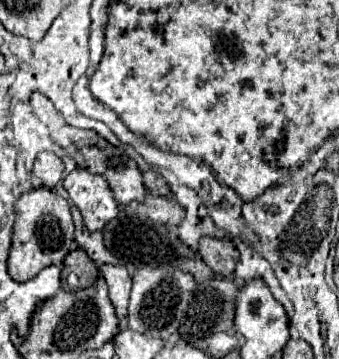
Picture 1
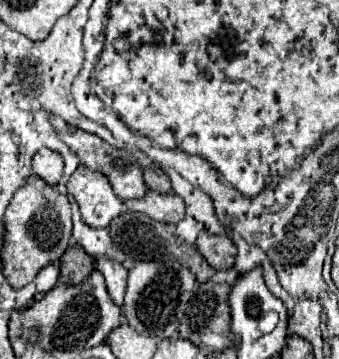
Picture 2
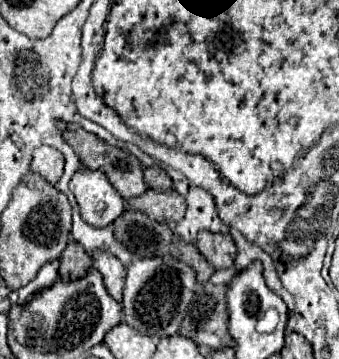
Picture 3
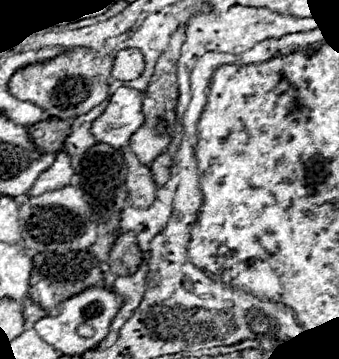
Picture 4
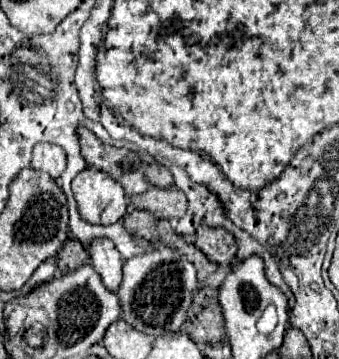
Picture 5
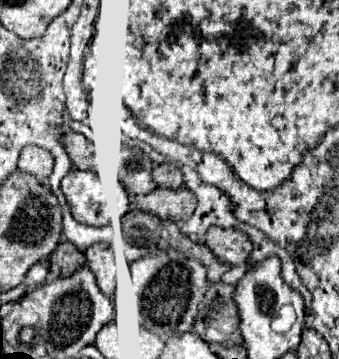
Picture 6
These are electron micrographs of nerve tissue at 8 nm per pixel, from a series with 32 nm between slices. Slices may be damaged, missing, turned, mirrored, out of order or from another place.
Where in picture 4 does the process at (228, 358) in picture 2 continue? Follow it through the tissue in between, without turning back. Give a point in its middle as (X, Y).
(31, 310)

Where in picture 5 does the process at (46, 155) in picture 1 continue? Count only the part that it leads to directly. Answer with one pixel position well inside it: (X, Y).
(52, 158)

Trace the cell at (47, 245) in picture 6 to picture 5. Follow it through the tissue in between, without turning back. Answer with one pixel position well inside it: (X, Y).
(34, 226)

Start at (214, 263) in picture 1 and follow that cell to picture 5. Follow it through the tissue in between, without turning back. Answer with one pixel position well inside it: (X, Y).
(216, 242)

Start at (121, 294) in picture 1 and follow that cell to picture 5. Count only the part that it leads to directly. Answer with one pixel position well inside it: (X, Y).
(107, 262)

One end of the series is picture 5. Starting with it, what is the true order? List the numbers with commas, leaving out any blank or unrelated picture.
5, 6, 3, 2, 4, 1

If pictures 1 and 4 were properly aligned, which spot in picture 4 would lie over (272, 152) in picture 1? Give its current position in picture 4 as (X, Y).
(239, 260)

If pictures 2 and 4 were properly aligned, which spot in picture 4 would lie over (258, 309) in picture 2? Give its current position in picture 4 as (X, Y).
(91, 316)

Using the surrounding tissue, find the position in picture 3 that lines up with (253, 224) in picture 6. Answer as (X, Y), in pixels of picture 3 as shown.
(238, 225)

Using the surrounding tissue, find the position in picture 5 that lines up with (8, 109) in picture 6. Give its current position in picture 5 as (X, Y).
(19, 108)

